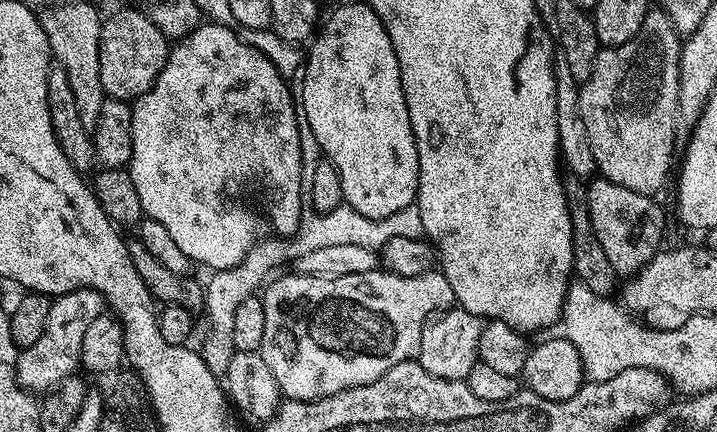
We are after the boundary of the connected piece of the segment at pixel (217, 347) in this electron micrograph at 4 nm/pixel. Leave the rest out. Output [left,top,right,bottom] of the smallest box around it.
[198,236,308,370]

